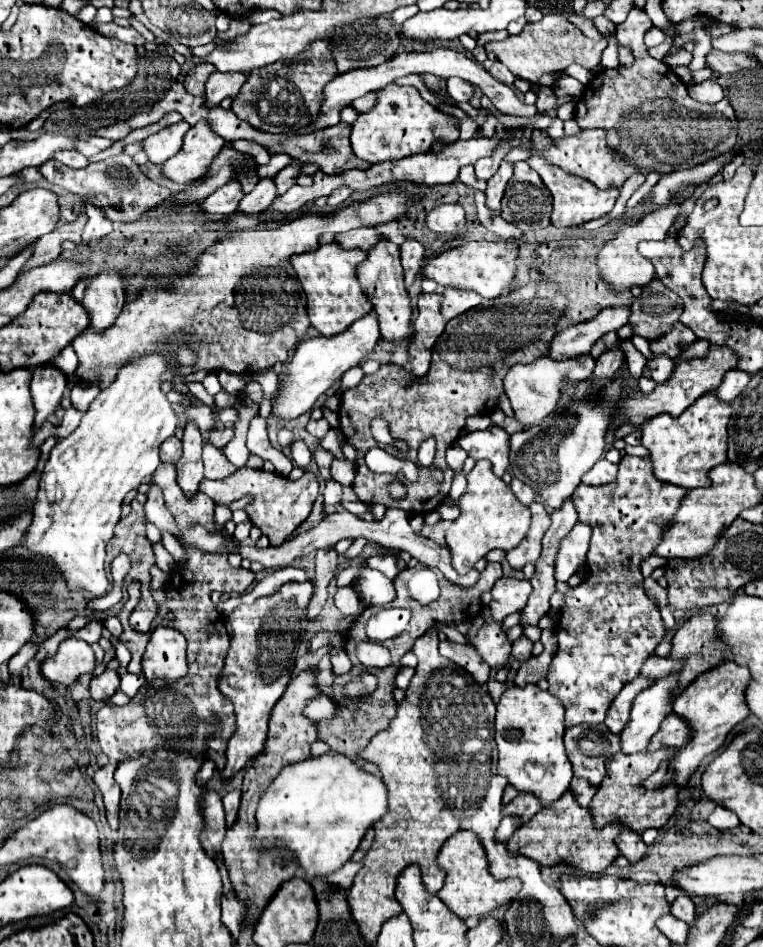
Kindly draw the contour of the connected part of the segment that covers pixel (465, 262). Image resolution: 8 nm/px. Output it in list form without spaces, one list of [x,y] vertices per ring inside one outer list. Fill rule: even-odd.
[[[468,241],[452,251],[440,253],[434,259],[424,263],[422,275],[434,279],[442,287],[456,287],[466,291],[476,291],[486,299],[494,299],[506,291],[516,279],[516,259],[518,259],[518,243],[514,241]]]

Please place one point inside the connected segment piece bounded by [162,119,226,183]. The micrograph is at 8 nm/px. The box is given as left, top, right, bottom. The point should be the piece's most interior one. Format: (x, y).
(201, 146)

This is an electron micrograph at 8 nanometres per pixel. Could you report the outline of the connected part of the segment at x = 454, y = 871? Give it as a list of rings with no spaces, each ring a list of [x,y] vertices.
[[[462,829],[460,833],[452,835],[440,849],[438,865],[446,871],[446,881],[444,881],[444,887],[438,891],[438,897],[452,909],[452,913],[456,913],[462,919],[470,919],[470,917],[480,919],[488,915],[492,909],[512,901],[522,887],[520,879],[510,877],[510,879],[500,881],[490,875],[486,849],[472,831]]]

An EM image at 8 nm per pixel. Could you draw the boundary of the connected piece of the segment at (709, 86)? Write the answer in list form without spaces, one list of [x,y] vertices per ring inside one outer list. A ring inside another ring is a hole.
[[[704,81],[704,83],[696,83],[694,87],[688,89],[688,95],[698,101],[698,103],[718,103],[724,93],[722,87],[716,81]]]

